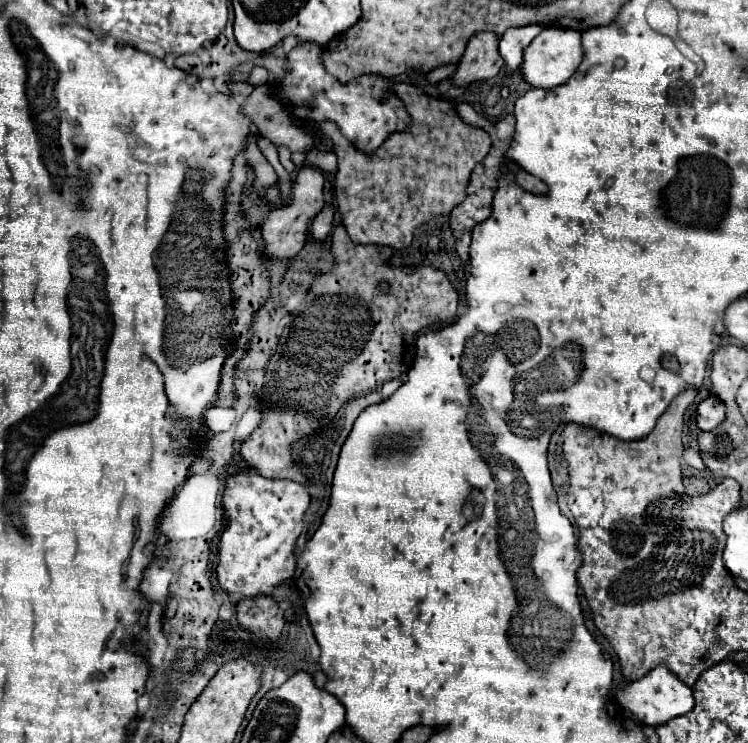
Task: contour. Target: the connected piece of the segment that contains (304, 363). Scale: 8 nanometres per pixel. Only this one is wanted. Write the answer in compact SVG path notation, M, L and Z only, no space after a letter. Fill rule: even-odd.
M343 225L335 227L335 231L333 231L333 255L335 255L335 259L337 259L337 265L335 265L335 269L333 269L331 273L321 275L321 277L315 279L315 283L313 283L309 295L307 295L305 301L297 307L297 311L295 311L295 315L293 315L291 327L287 329L287 333L283 333L283 337L281 337L281 341L279 341L279 351L271 357L271 361L269 361L269 365L267 365L267 373L265 373L265 383L267 383L267 385L263 385L263 389L261 389L263 421L261 421L261 425L243 441L243 445L241 445L241 449L239 449L241 457L243 457L257 473L261 473L263 477L303 477L303 475L301 475L301 467L291 459L291 445L293 445L295 441L307 437L307 435L313 433L315 429L323 427L325 423L329 423L329 421L335 417L335 413L341 409L341 407L325 407L325 405L343 405L345 401L349 401L349 399L355 397L355 395L363 395L363 393L367 393L367 391L379 389L379 387L383 385L383 381L401 377L401 375L411 367L411 361L413 361L413 357L415 357L415 333L417 333L419 329L423 329L423 327L435 323L435 321L449 321L449 319L455 317L457 305L459 305L459 297L457 297L457 291L453 289L451 281L447 279L447 275L445 275L441 269L428 265L409 267L408 269L407 267L391 267L391 265L387 265L387 259L391 257L391 253L393 253L393 251L391 251L389 247L381 247L381 251L379 251L377 245L357 245L357 243L353 243L353 241L349 239L349 235L347 235L347 231L345 231ZM381 279L389 281L389 291L387 291L387 293L381 291L381 287L379 287Z

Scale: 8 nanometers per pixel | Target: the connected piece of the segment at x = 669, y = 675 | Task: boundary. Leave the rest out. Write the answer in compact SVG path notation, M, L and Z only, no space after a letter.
M659 665L651 669L645 677L628 683L617 693L617 701L623 709L637 715L641 723L657 727L671 721L673 717L689 713L693 709L693 691L683 681L679 681L667 665Z

